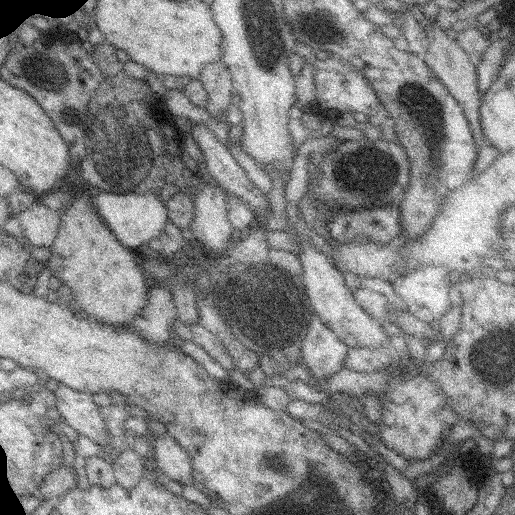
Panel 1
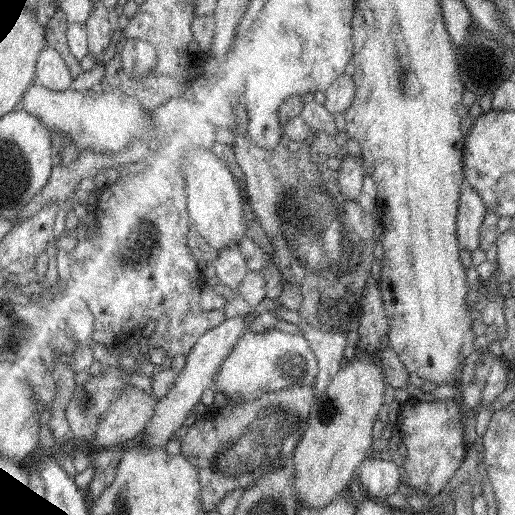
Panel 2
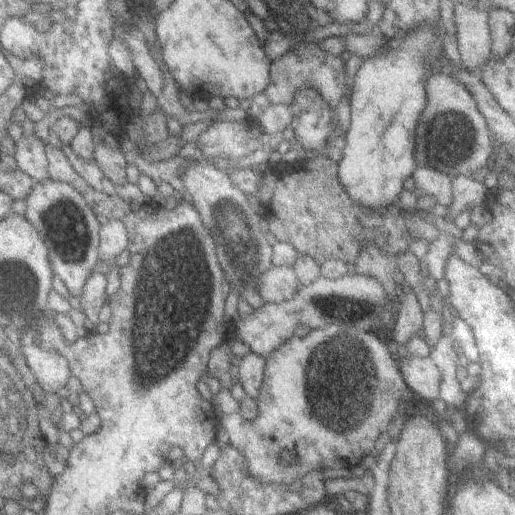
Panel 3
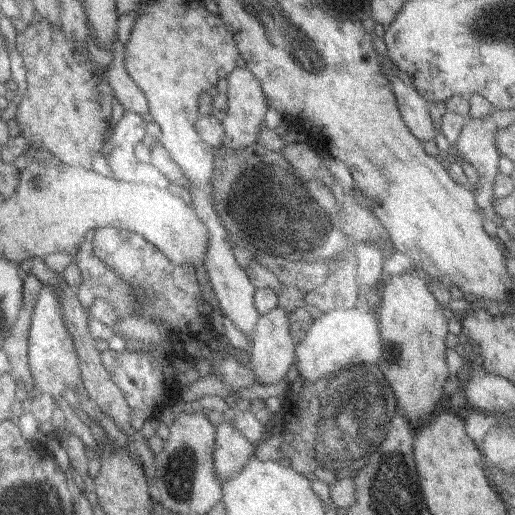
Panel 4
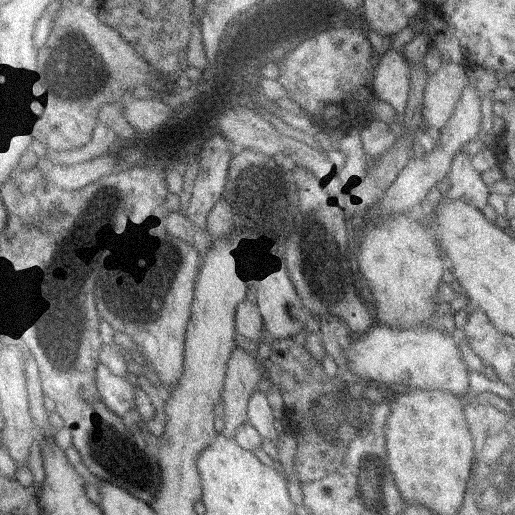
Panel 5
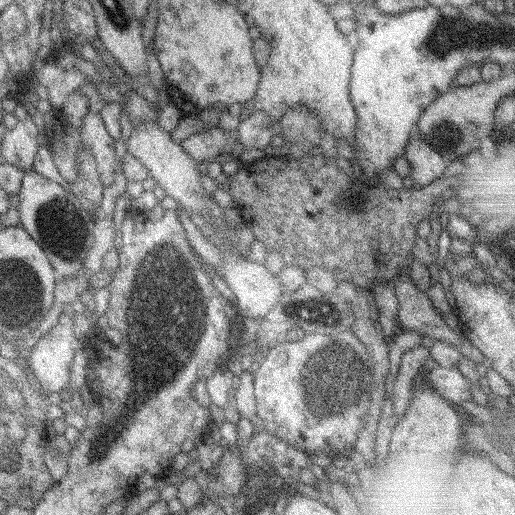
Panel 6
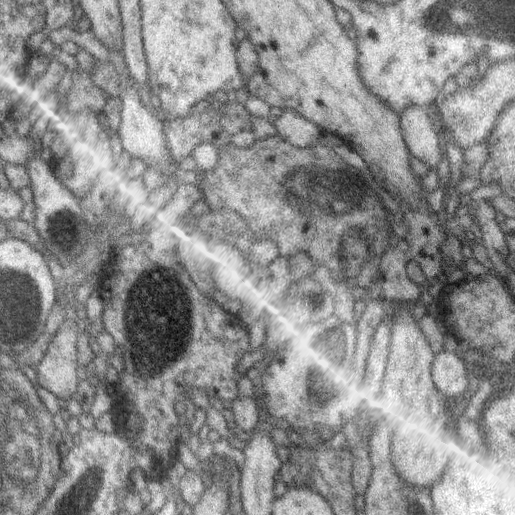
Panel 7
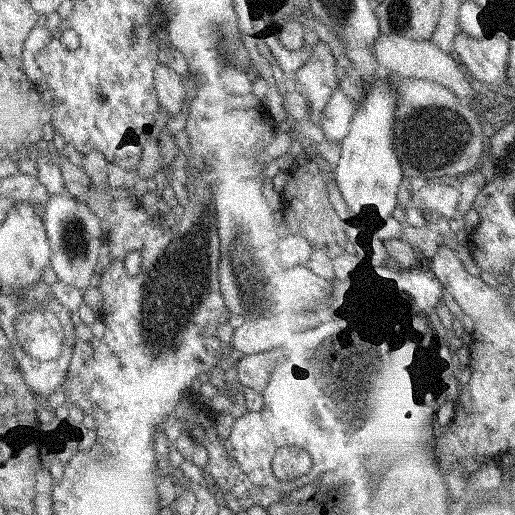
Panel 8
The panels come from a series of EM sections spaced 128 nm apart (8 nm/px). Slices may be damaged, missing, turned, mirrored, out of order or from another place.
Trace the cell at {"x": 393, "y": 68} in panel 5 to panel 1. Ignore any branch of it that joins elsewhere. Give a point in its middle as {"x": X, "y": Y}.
{"x": 175, "y": 461}

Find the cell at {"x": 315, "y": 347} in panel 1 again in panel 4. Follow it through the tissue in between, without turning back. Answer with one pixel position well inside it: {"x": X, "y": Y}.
{"x": 248, "y": 102}

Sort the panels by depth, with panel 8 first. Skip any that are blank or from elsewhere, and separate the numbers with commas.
8, 3, 6, 7, 2, 4, 1, 5

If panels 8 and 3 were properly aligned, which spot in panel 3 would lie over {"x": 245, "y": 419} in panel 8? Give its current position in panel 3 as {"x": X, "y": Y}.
{"x": 245, "y": 417}

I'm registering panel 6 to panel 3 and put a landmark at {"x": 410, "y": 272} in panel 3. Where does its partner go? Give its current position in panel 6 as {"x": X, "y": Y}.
{"x": 413, "y": 273}

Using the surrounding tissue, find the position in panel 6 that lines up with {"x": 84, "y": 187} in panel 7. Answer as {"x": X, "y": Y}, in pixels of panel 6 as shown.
{"x": 71, "y": 181}

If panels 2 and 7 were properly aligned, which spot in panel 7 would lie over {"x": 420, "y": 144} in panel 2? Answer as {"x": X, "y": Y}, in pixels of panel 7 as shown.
{"x": 335, "y": 80}

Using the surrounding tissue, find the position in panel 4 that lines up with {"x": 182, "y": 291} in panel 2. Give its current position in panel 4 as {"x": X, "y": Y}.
{"x": 209, "y": 332}

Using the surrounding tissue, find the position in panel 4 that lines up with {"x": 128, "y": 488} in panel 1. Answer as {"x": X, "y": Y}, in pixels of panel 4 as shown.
{"x": 459, "y": 86}

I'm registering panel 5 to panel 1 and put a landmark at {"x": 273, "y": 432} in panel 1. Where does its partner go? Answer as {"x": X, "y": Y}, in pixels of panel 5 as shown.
{"x": 303, "y": 90}

